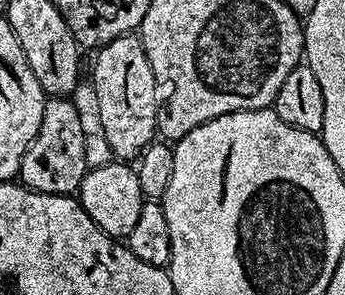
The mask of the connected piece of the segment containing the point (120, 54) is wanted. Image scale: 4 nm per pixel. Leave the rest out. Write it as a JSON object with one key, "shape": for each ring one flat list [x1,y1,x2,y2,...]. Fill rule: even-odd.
{"shape":[[127,35,112,39,97,50,98,58,94,61,94,97,98,100,98,121,100,131,108,139,114,157,118,159,137,158,142,150,155,140,158,128,158,110,160,94,158,85,154,82,152,67,148,63,148,55,144,55,142,38,138,35]]}

